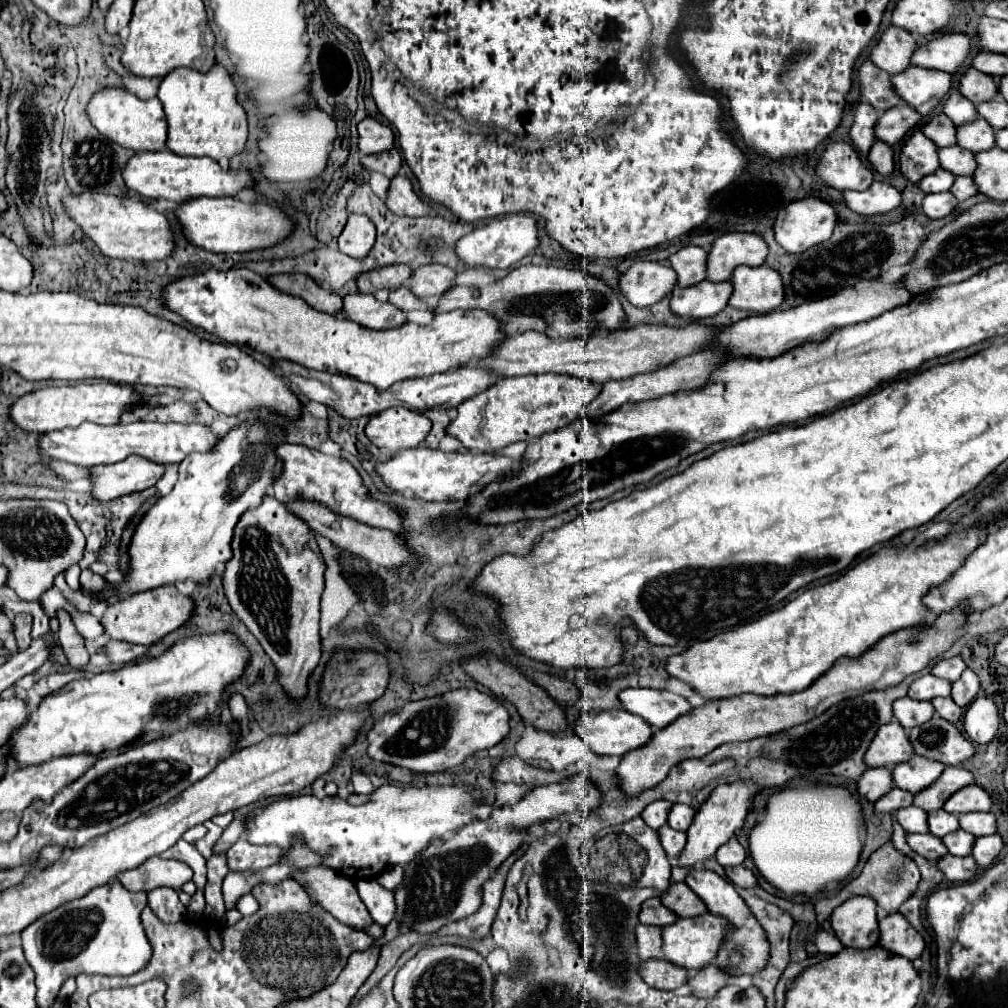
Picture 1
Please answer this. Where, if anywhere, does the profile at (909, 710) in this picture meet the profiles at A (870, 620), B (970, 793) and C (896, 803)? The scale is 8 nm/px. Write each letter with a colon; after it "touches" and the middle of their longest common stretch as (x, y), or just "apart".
A: apart
B: apart
C: apart

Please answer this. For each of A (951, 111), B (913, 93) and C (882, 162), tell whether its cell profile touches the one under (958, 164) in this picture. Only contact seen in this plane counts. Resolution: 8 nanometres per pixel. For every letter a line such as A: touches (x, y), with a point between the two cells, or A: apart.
A: apart
B: apart
C: apart

